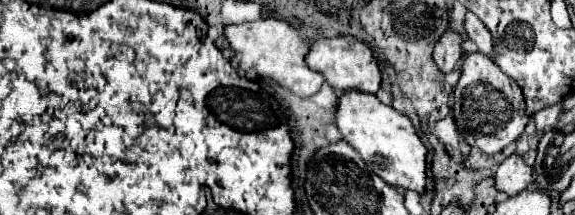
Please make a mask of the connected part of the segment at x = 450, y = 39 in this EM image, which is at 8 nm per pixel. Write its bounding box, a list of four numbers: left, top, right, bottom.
[433,29,463,73]

